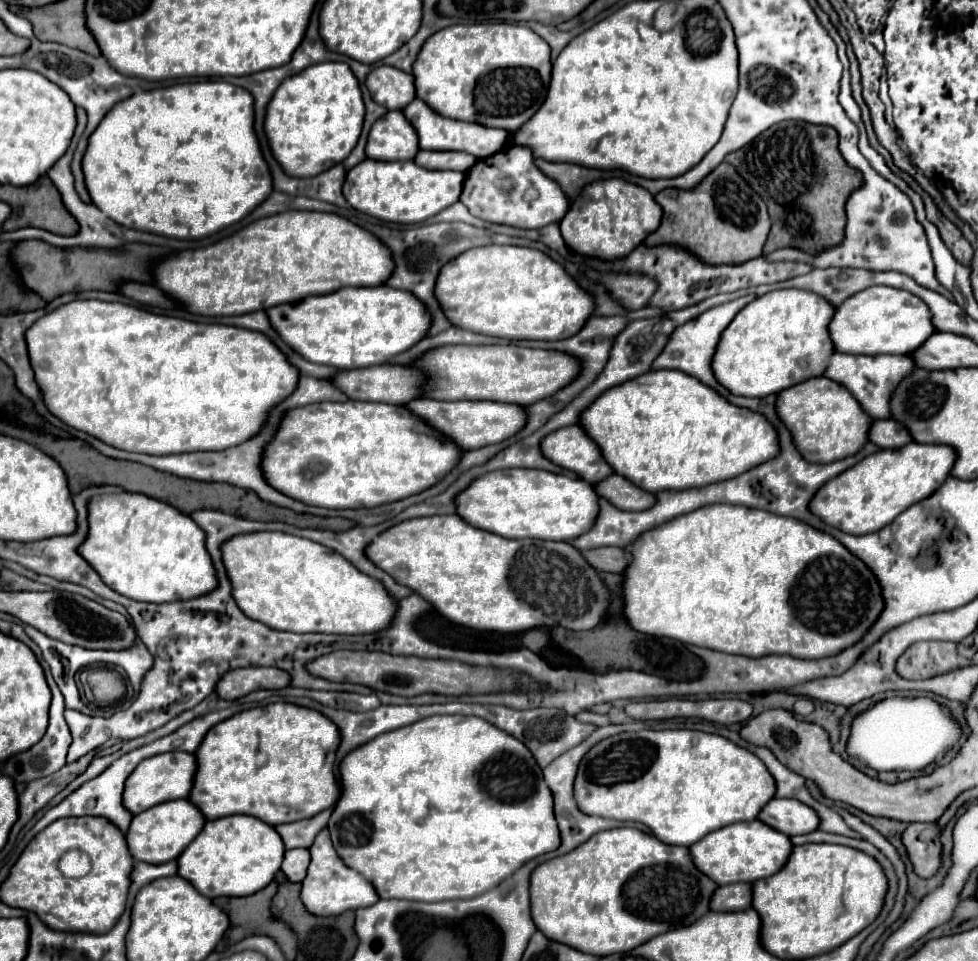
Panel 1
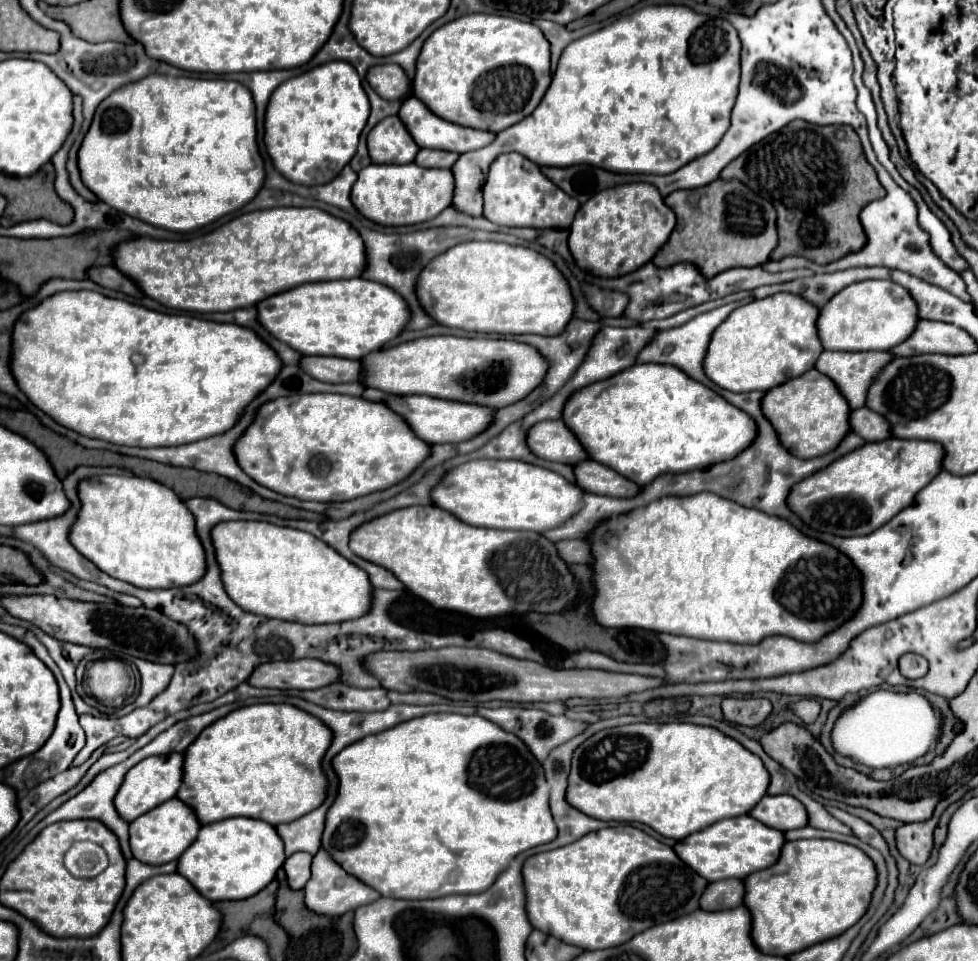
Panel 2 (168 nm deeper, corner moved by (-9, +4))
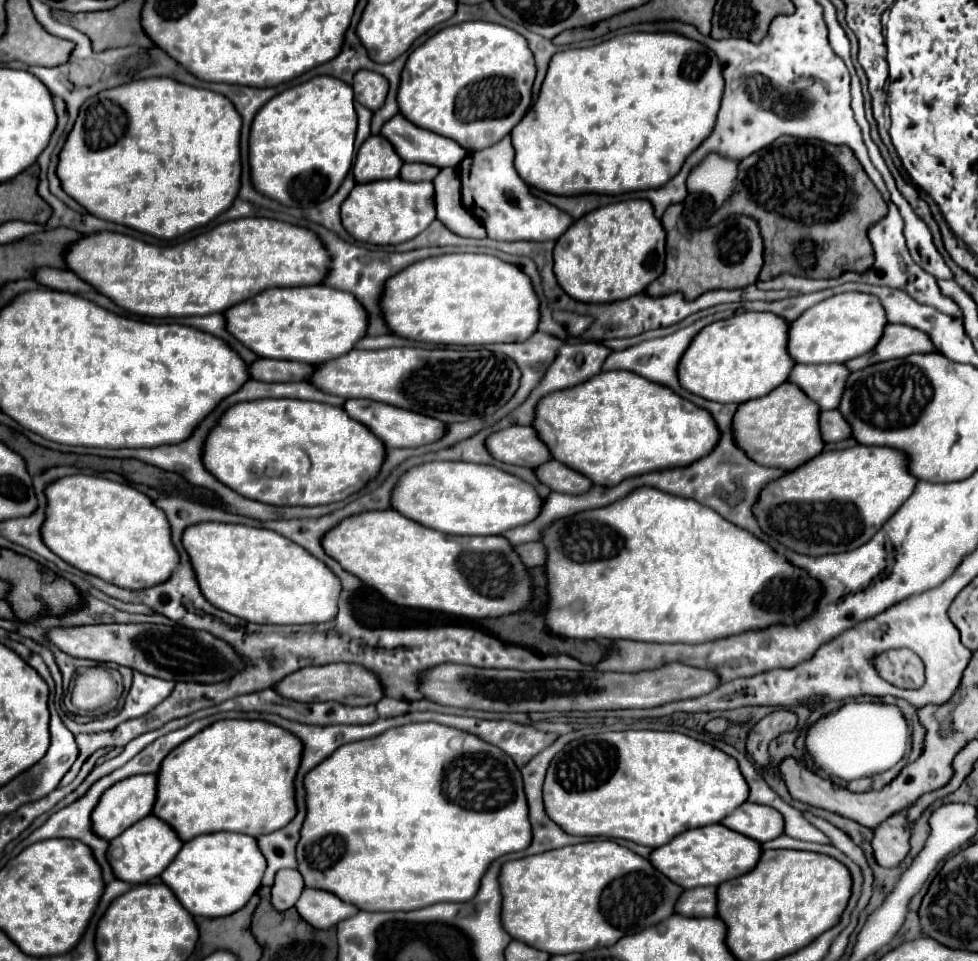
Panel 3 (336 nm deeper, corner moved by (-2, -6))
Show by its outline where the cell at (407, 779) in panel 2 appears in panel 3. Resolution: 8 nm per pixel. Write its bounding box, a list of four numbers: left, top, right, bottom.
[296,722,532,911]

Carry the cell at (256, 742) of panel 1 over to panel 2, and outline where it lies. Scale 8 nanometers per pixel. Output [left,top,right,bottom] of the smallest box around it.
[177,704,331,826]

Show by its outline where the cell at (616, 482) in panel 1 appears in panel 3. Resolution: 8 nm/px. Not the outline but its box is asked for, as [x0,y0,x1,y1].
[534,460,592,494]

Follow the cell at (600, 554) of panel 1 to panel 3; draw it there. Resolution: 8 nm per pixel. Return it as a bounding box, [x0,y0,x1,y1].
[512,542,546,568]

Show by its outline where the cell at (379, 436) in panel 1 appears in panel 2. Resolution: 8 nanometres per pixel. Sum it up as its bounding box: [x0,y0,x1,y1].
[235,394,431,502]

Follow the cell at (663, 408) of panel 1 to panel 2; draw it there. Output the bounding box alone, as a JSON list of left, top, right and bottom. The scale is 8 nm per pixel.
[563,364,757,486]

